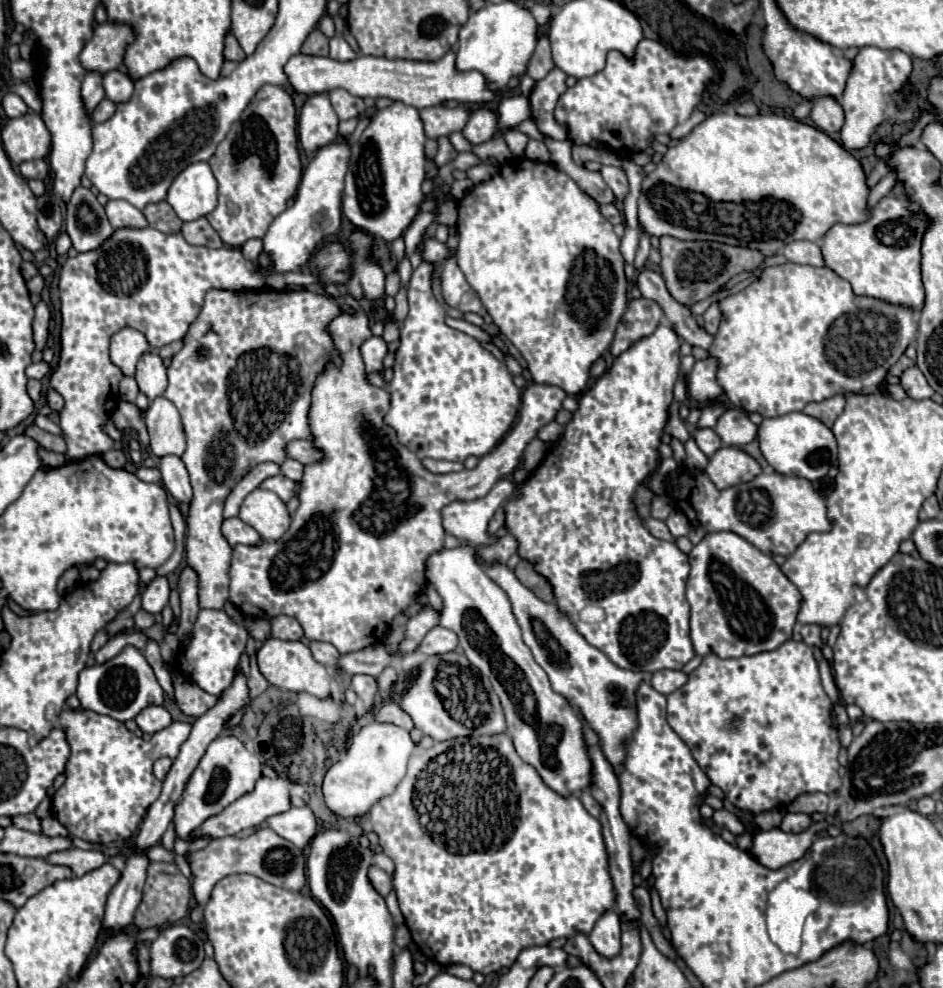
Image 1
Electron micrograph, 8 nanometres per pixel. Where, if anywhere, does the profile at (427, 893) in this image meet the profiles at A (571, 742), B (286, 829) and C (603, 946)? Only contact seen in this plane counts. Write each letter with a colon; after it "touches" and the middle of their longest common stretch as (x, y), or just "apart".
A: touches (535, 769)
B: apart
C: touches (599, 917)

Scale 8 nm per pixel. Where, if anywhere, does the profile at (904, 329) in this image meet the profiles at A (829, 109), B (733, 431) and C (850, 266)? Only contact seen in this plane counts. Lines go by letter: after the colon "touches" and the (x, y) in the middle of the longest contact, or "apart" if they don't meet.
A: apart
B: touches (738, 408)
C: touches (869, 296)

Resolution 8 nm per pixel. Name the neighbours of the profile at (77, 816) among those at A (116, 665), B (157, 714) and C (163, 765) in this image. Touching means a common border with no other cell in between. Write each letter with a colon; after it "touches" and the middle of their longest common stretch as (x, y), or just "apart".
A: touches (105, 715)
B: touches (162, 729)
C: touches (153, 764)

